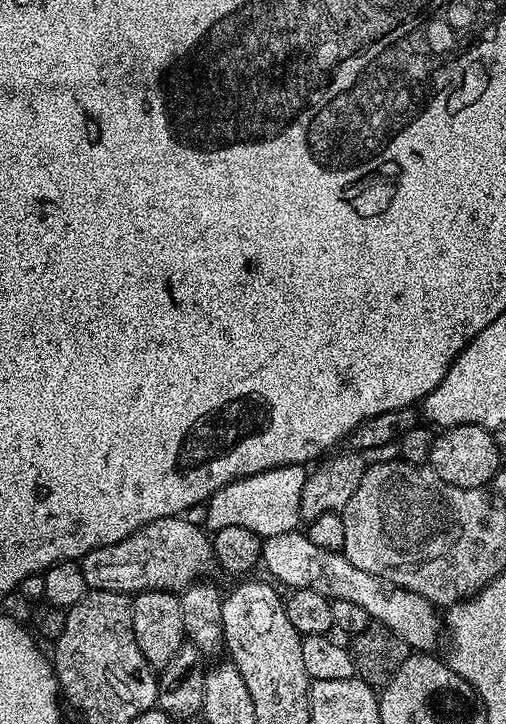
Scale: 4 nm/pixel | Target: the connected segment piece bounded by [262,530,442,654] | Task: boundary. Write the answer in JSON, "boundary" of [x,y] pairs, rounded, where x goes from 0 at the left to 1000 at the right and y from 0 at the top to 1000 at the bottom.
{"boundary":[[[587,732],[528,742],[518,751],[520,782],[532,790],[528,794],[547,808],[563,807],[563,814],[628,815],[628,820],[636,820],[652,830],[700,831],[700,837],[715,837],[715,843],[723,843],[729,858],[779,870],[779,876],[787,876],[787,881],[794,881],[794,887],[802,887],[808,896],[820,898],[824,902],[852,902],[860,896],[854,894],[868,884],[874,884],[874,851],[864,836],[852,834],[842,826],[834,826],[834,820],[818,820],[794,809],[779,809],[739,793],[723,793],[723,787],[708,787],[708,782],[692,778],[680,769],[678,762],[654,762],[652,760],[636,760],[636,754],[621,754],[621,749],[613,749],[613,743],[599,733]]]}

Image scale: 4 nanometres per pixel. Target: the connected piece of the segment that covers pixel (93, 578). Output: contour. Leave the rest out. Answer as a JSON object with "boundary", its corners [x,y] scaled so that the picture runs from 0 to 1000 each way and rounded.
{"boundary":[[[362,711],[312,715],[265,732],[265,738],[241,743],[241,749],[178,760],[178,765],[170,765],[154,778],[176,814],[247,820],[289,815],[362,815],[374,807],[409,797],[403,794],[423,785],[413,736],[393,724],[368,721]]]}

